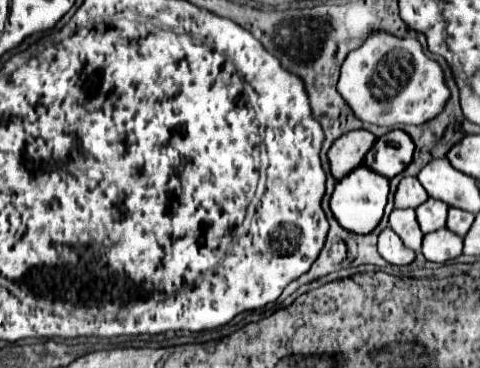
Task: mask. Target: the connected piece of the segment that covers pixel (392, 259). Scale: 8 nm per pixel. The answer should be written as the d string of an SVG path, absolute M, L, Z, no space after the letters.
M386 227L378 235L378 251L388 263L394 263L394 265L408 265L414 261L414 251L408 249L390 227Z

